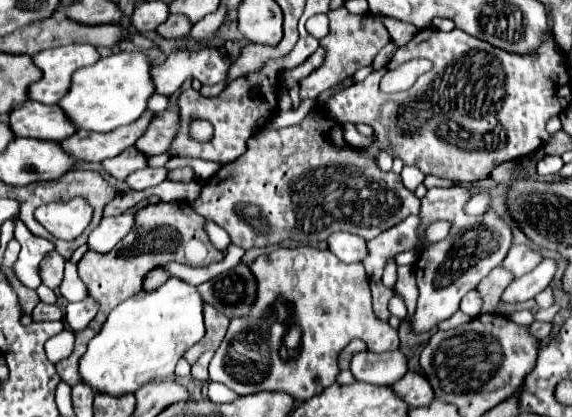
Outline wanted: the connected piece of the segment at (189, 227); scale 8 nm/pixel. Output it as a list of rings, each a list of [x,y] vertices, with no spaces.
[[[171,200],[171,202],[157,202],[143,206],[135,214],[135,224],[131,232],[111,252],[105,254],[91,250],[85,252],[85,256],[79,260],[79,278],[87,284],[89,296],[99,302],[99,314],[89,322],[85,330],[77,332],[77,344],[71,356],[55,364],[61,380],[65,380],[69,386],[79,384],[77,362],[83,356],[89,340],[103,326],[109,312],[117,304],[121,304],[121,300],[127,300],[129,296],[135,296],[141,290],[147,272],[169,260],[177,260],[189,266],[207,266],[211,262],[223,260],[223,252],[215,250],[213,244],[209,242],[209,236],[205,236],[205,220],[191,210],[191,204],[187,200]]]

